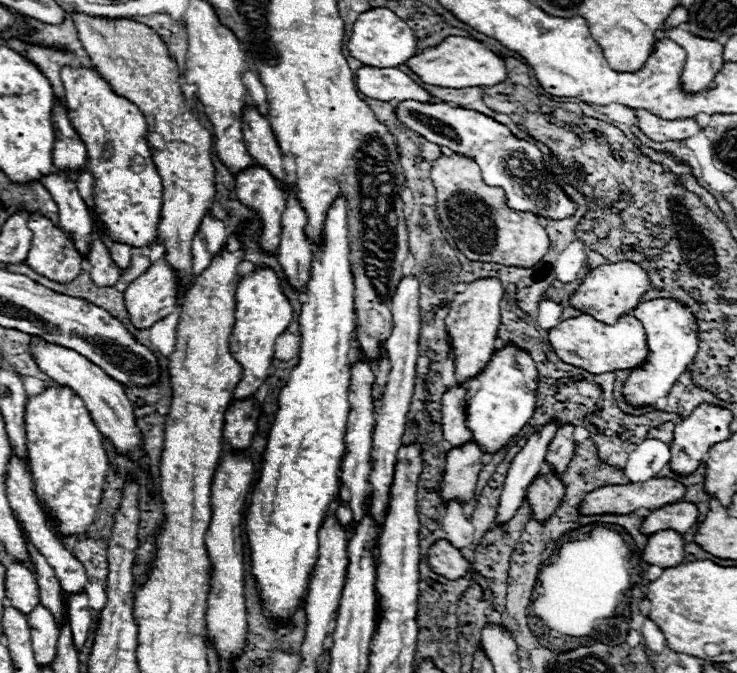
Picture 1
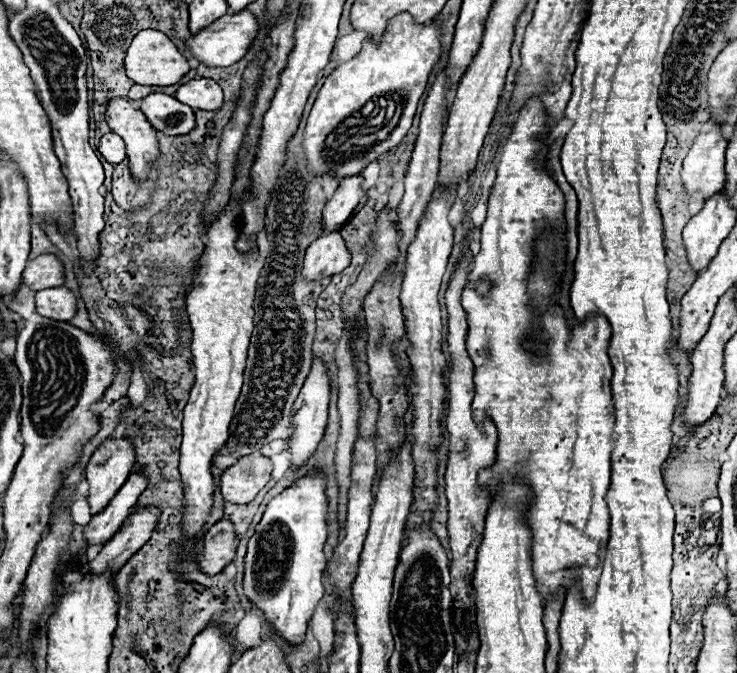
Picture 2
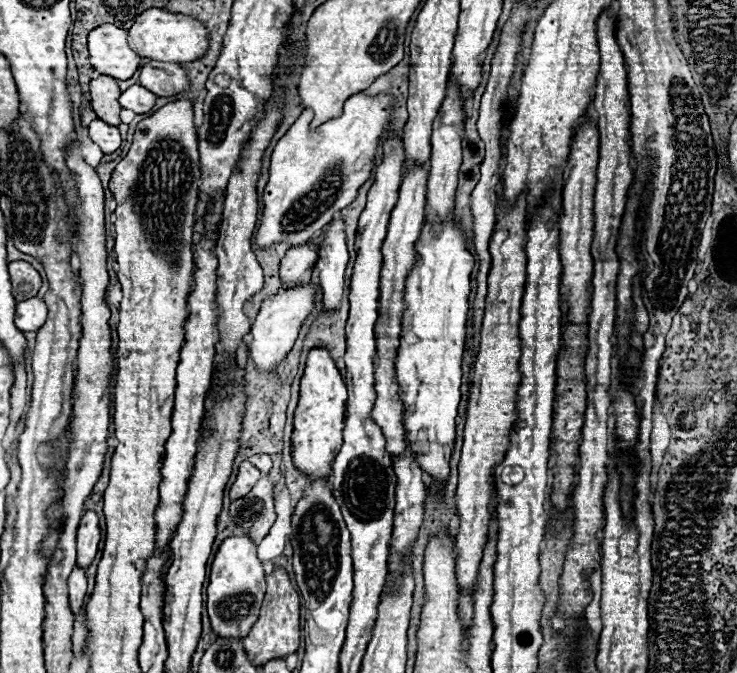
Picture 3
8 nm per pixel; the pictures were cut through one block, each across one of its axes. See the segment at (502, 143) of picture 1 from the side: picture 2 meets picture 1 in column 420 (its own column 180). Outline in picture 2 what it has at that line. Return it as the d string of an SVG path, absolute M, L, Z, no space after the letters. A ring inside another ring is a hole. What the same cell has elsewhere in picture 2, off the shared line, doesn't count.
M148 94L142 100L142 112L156 130L168 136L184 136L196 126L194 110L168 94Z

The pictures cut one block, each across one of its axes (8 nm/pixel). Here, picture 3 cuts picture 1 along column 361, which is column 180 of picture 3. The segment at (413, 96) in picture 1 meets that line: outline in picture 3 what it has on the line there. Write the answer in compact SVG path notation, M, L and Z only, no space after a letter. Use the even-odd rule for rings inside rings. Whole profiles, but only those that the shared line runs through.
M150 60L140 68L140 84L156 96L174 96L188 90L188 76L178 64Z

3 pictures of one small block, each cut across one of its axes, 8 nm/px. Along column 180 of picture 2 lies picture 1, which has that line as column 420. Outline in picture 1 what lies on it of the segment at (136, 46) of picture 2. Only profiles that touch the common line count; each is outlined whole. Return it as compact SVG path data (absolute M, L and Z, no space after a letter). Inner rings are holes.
M448 36L436 48L426 48L408 60L408 66L426 84L444 88L472 88L472 86L496 86L506 80L504 60L494 54L484 42L462 36Z

